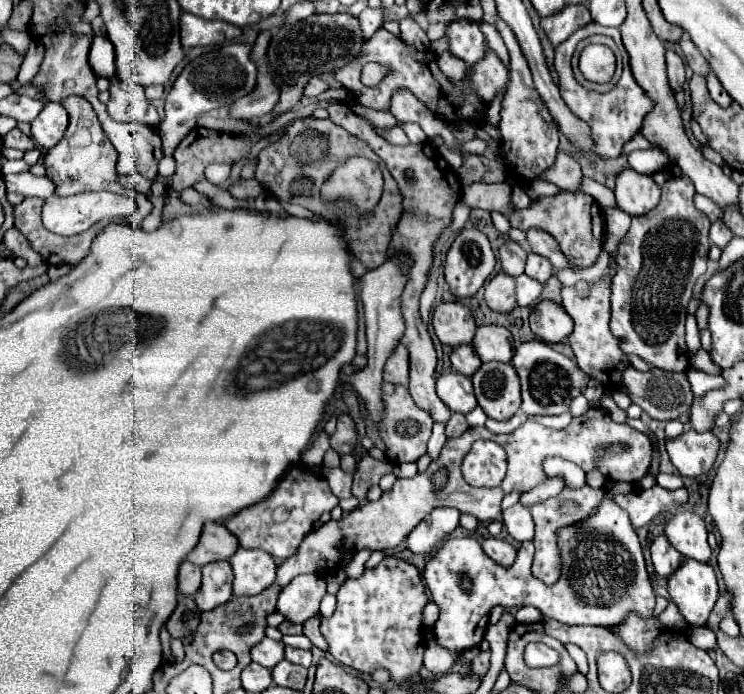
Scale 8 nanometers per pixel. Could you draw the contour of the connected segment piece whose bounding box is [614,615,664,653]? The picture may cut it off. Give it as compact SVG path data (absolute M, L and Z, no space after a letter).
M628 615L628 619L620 627L614 627L614 631L620 633L620 637L626 641L626 645L632 647L638 653L648 651L652 641L656 639L656 635L662 629L664 627L656 617L652 617L652 619L636 619L636 615Z

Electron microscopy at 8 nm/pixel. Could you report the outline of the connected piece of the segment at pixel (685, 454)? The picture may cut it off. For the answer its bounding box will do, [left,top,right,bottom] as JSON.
[666,429,720,477]

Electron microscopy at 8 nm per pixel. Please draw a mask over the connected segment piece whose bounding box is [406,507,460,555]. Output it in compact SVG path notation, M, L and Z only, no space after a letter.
M450 507L434 509L408 537L406 547L414 555L430 555L458 527L460 513Z

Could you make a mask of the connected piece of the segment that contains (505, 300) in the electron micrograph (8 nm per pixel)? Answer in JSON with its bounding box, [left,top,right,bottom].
[484,273,516,313]

